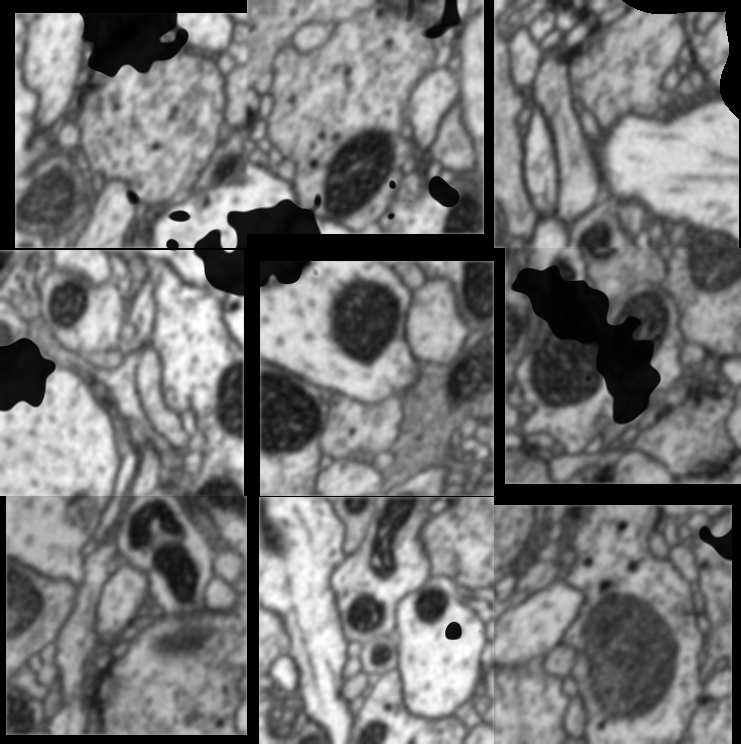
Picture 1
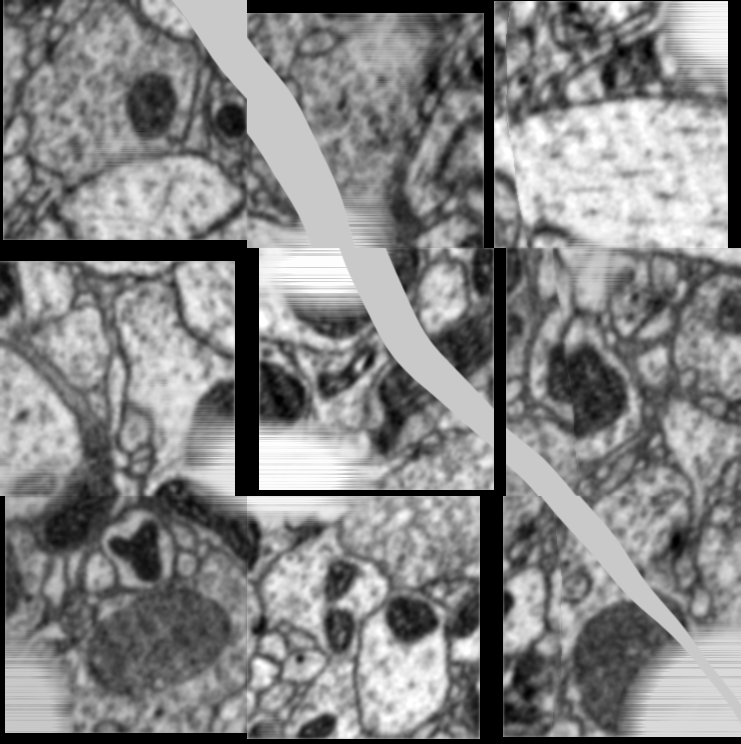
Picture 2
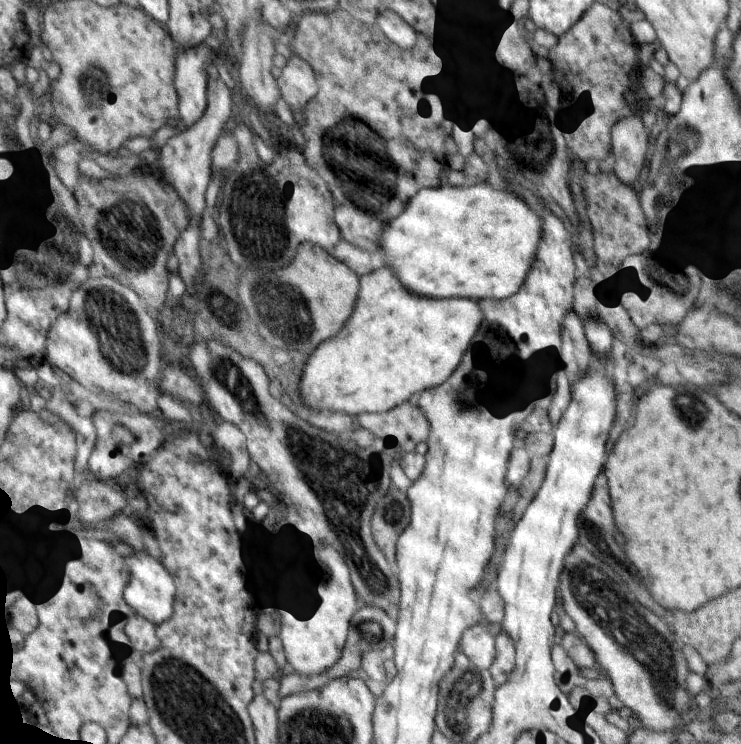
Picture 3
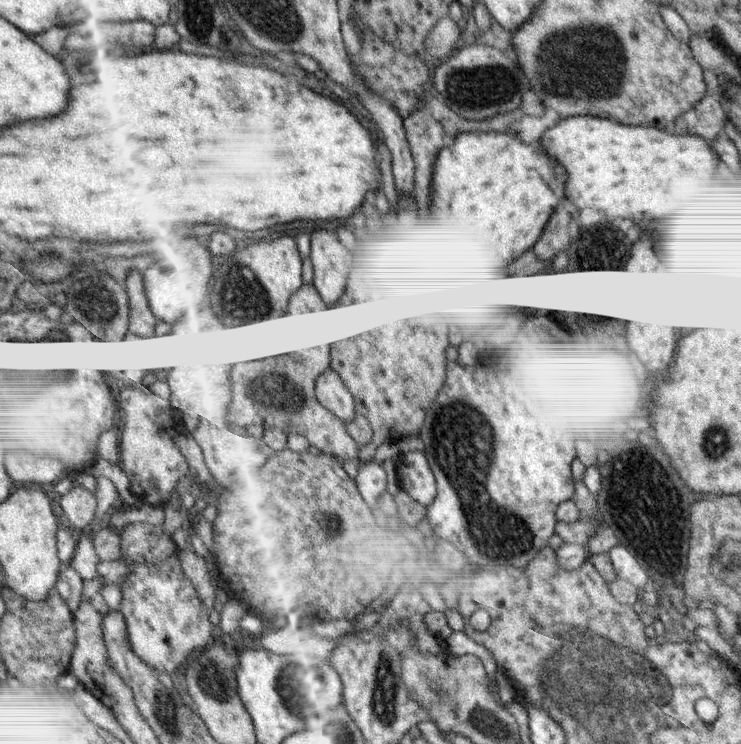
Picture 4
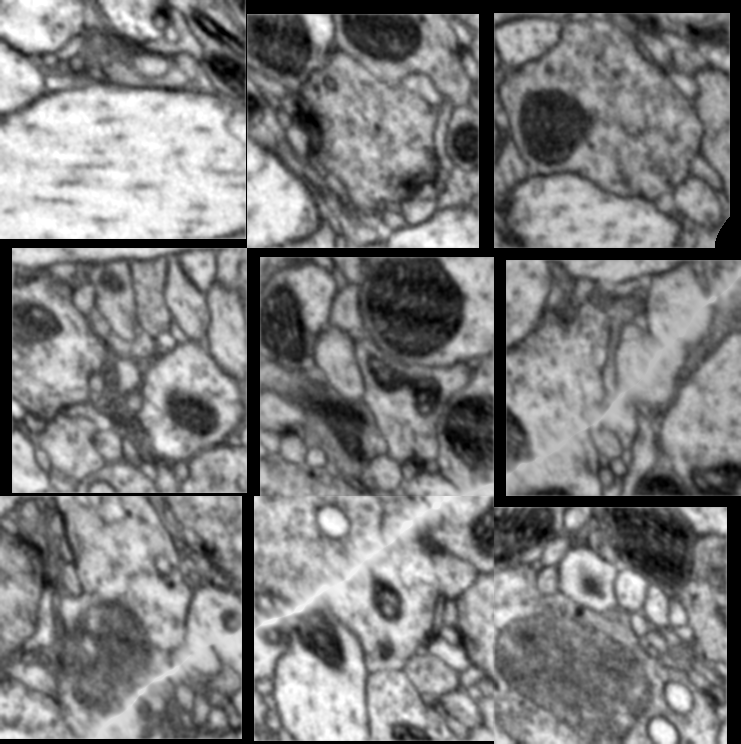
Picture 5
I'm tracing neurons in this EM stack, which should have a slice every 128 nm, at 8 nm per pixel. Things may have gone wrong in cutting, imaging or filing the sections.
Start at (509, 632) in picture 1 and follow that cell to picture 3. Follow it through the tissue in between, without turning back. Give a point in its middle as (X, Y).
(152, 591)

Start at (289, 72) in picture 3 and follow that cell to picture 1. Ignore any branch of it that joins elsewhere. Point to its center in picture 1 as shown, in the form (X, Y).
(436, 92)

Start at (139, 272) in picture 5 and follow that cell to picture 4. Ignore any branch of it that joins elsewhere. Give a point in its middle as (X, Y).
(143, 322)

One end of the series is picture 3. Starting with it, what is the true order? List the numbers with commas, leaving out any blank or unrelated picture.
3, 1, 2, 5, 4

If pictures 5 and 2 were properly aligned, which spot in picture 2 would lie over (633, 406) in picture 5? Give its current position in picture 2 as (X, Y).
(97, 407)

